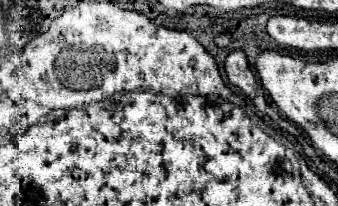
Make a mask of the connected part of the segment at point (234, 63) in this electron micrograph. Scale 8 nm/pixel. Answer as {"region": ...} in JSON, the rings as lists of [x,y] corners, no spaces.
{"region":[[[234,50],[234,52],[228,54],[224,70],[226,70],[226,78],[232,86],[240,88],[246,96],[254,96],[254,98],[258,96],[256,76],[254,76],[252,68],[248,66],[246,54],[242,50]]]}

